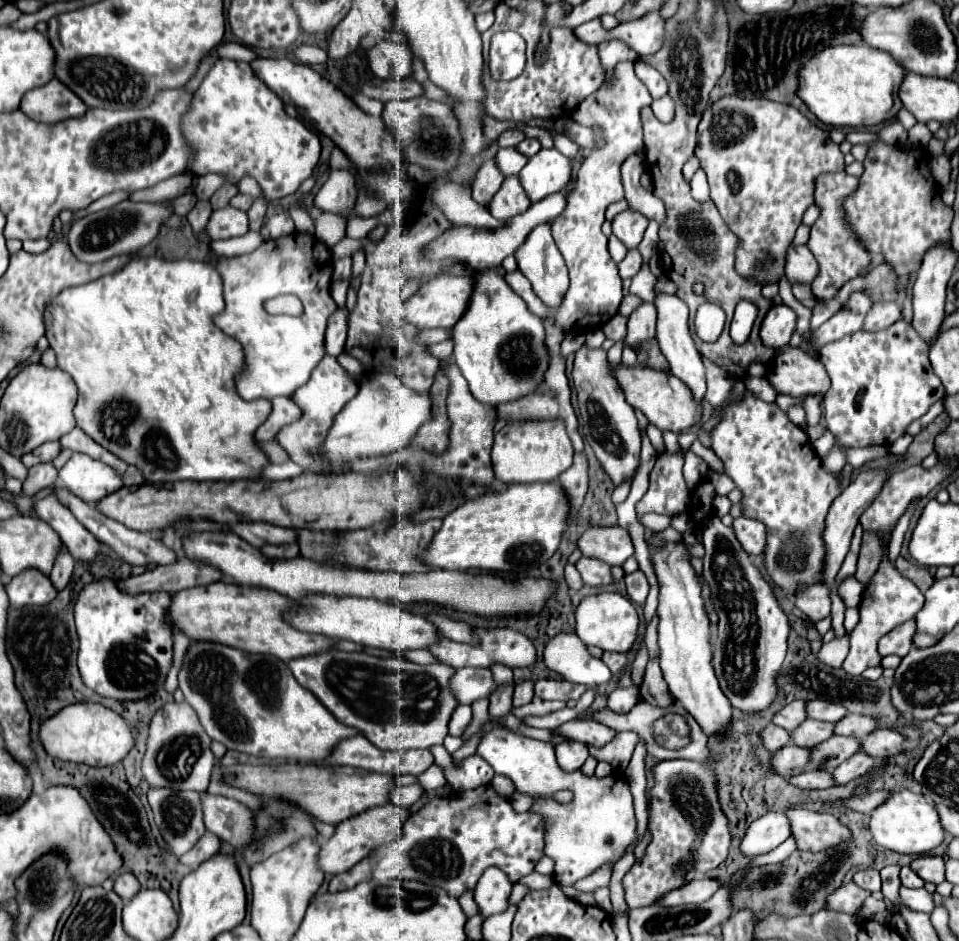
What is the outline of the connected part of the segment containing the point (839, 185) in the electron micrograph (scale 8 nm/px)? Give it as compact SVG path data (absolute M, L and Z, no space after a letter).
M845 171L825 173L825 175L817 177L815 203L821 207L821 215L815 221L815 225L811 227L811 237L809 237L807 245L809 245L811 253L815 255L815 259L819 264L819 274L811 284L813 295L819 301L835 297L835 293L839 293L839 289L847 281L851 281L855 277L861 277L861 273L865 269L869 269L869 265L871 265L871 253L867 253L863 249L863 241L859 241L859 237L855 237L855 231L847 223L845 209L843 209L843 201L851 193L855 193L855 187L859 189L859 179L847 175Z

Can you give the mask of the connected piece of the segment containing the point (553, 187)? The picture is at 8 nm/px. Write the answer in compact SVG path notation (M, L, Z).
M541 149L519 173L521 185L531 201L559 191L571 179L571 159L561 155L557 149Z

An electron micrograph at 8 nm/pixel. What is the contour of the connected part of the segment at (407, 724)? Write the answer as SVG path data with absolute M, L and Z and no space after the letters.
M331 649L327 653L291 659L287 665L295 675L295 679L305 689L309 689L333 713L333 717L339 723L357 729L379 749L391 749L391 751L427 749L431 745L443 743L447 735L447 723L451 719L453 709L457 707L455 697L449 693L449 677L451 673L455 673L455 669L445 663L417 665L399 657L381 659L367 653L345 653Z

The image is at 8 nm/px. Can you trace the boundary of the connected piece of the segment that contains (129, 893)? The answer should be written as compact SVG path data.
M119 873L117 877L115 877L115 893L121 897L121 899L131 899L139 889L141 889L141 885L139 885L139 881L133 877L133 873Z

